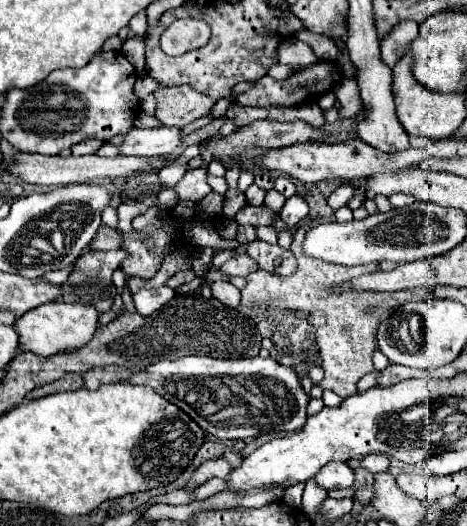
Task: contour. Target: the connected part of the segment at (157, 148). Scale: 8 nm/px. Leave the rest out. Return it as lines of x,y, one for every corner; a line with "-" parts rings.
133,128
119,144
121,156
167,156
179,148
179,128

